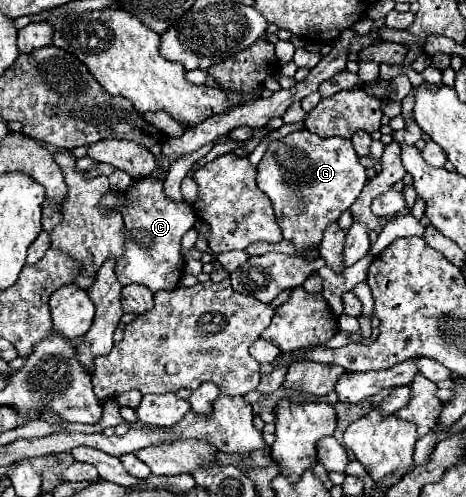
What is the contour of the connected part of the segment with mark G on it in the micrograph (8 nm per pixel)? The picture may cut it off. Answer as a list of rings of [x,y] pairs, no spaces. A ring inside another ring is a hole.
[[[298,130],[284,138],[272,140],[258,164],[258,188],[272,200],[274,214],[278,220],[278,226],[282,228],[282,234],[286,240],[294,242],[296,252],[302,254],[308,260],[314,260],[318,254],[318,244],[322,240],[322,232],[328,224],[336,222],[344,210],[352,206],[352,202],[358,198],[366,184],[366,170],[358,162],[358,154],[354,152],[354,146],[348,138],[322,138],[312,132]]]

